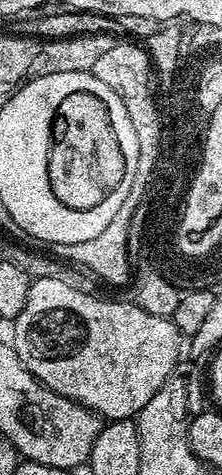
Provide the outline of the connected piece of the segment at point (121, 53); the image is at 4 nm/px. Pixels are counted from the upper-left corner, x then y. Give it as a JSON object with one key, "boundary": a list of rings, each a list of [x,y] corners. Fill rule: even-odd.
{"boundary":[[[126,41],[119,46],[115,46],[106,52],[97,68],[97,74],[104,85],[109,85],[117,97],[121,97],[121,105],[125,105],[125,113],[129,113],[129,122],[133,124],[133,133],[137,133],[137,171],[147,171],[151,163],[155,163],[155,143],[159,143],[159,127],[155,127],[155,106],[153,101],[157,98],[157,91],[151,88],[151,77],[153,78],[153,64],[151,56],[147,53],[146,46],[140,45],[135,41]]]}

